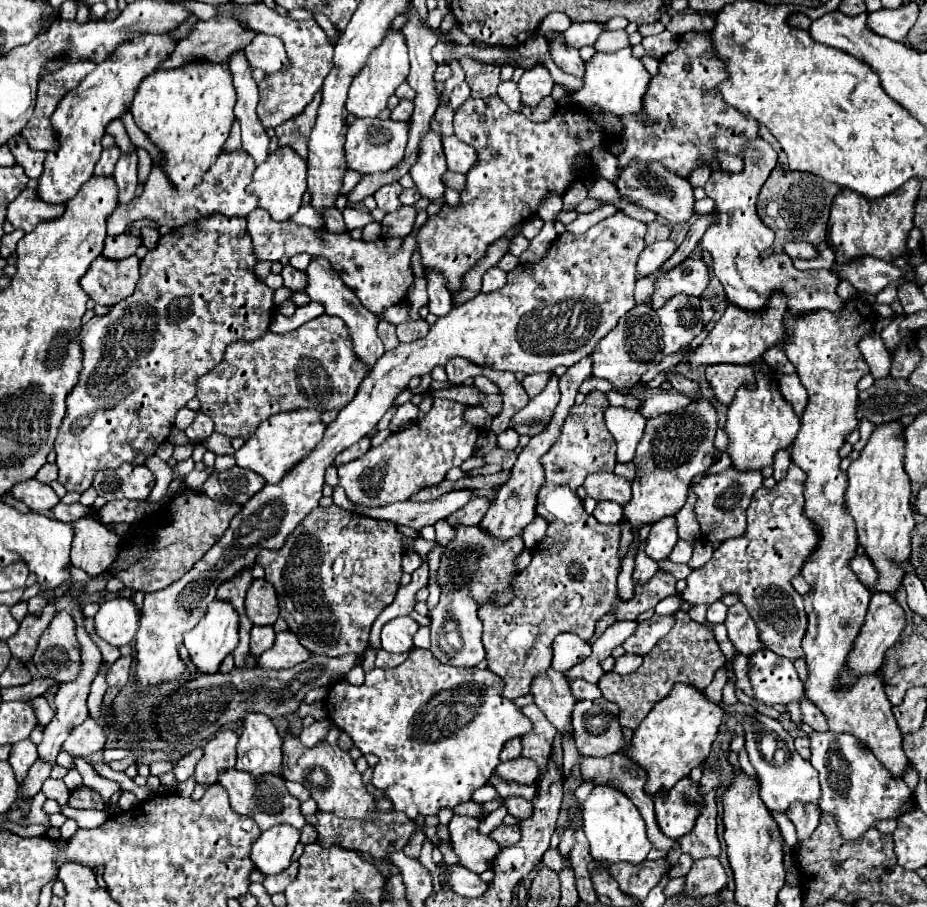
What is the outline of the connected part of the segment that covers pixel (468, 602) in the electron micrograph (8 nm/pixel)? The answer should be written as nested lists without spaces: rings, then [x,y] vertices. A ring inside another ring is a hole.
[[[468,589],[440,597],[438,607],[432,611],[432,623],[430,623],[430,631],[432,631],[430,651],[440,663],[456,665],[456,667],[474,667],[484,659],[482,623],[476,611],[478,611],[478,605],[468,595]]]

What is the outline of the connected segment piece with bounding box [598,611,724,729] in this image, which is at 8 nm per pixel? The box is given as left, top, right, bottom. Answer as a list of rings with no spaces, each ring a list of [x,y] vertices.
[[[676,611],[674,629],[666,637],[662,637],[648,655],[644,655],[644,663],[634,673],[622,677],[610,671],[598,681],[598,687],[602,691],[602,697],[614,701],[620,707],[620,725],[636,729],[646,713],[654,707],[654,703],[670,693],[674,683],[690,683],[703,691],[722,665],[724,655],[714,635],[704,625],[692,621],[688,613]]]

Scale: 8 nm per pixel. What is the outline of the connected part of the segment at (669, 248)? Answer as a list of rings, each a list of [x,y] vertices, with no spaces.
[[[666,239],[666,241],[658,241],[658,243],[652,243],[652,245],[646,245],[644,251],[640,253],[638,257],[638,263],[636,263],[636,277],[646,277],[654,271],[658,271],[658,267],[676,251],[676,243]]]

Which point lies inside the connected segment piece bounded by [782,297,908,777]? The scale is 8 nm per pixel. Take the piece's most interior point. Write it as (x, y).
(824, 349)

